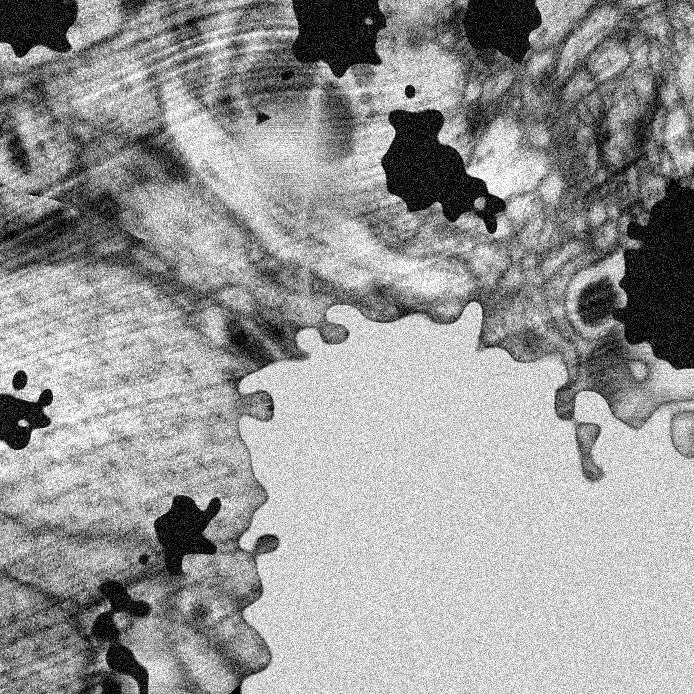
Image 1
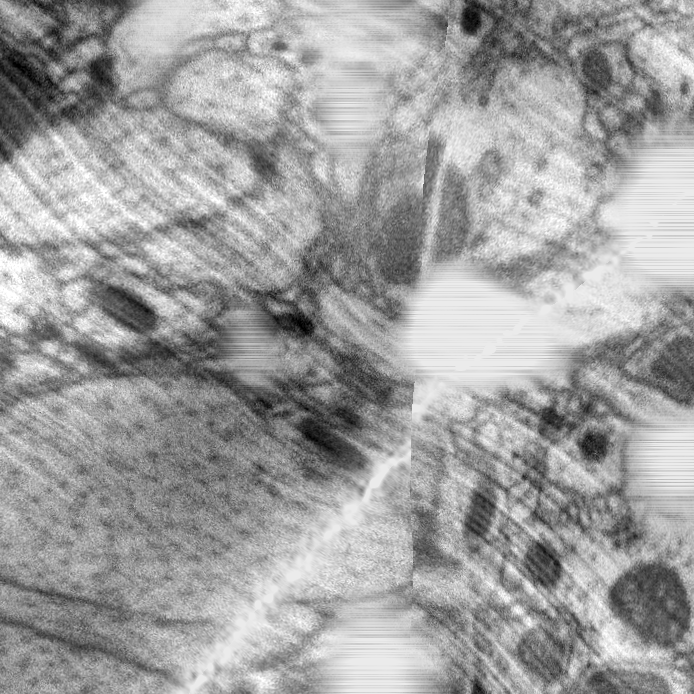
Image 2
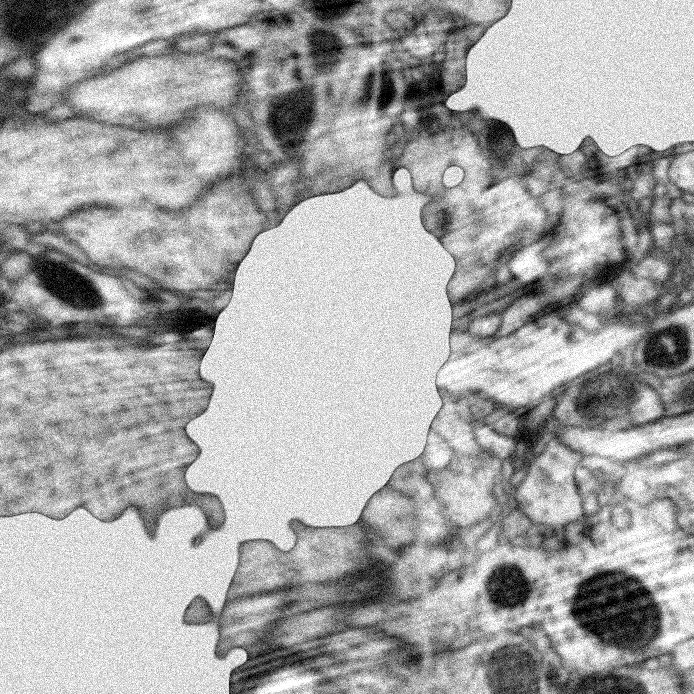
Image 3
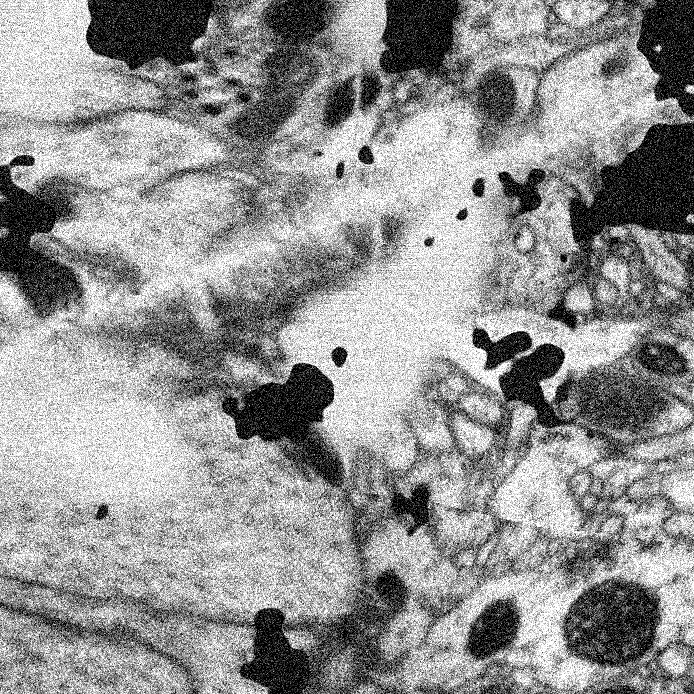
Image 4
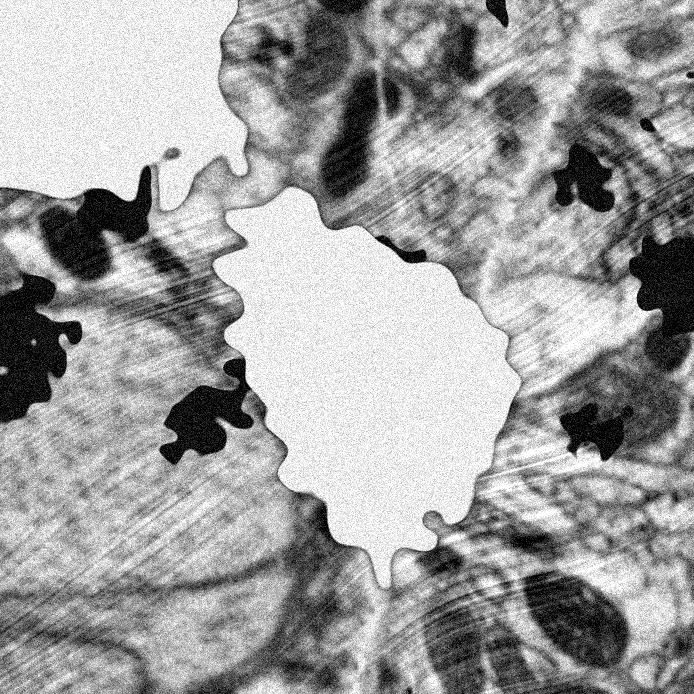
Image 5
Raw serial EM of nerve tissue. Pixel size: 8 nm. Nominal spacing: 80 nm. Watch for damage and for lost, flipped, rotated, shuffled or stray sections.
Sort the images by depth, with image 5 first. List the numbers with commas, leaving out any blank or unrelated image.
5, 4, 3, 2, 1

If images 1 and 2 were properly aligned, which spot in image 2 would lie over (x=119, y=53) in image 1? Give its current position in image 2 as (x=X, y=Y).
(x=250, y=217)

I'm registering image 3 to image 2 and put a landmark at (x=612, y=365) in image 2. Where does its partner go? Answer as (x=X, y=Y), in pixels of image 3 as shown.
(x=544, y=410)

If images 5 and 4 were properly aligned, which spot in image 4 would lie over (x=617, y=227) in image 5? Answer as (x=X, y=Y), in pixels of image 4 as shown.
(x=577, y=273)

